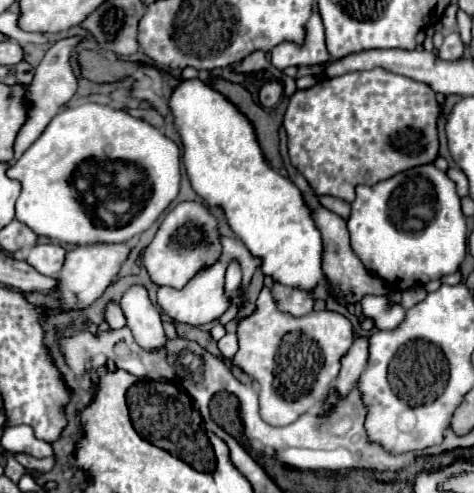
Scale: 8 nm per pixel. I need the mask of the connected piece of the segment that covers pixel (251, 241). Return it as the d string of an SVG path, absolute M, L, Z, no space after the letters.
M199 78L183 80L173 92L169 108L175 116L175 126L185 146L183 160L193 190L209 206L221 206L225 210L227 222L235 232L235 236L239 236L247 246L247 250L261 260L263 274L295 290L305 290L305 292L313 290L323 280L323 270L321 270L323 238L313 220L313 210L305 202L301 190L289 178L281 176L265 162L263 152L255 140L251 122L223 94L219 94Z

